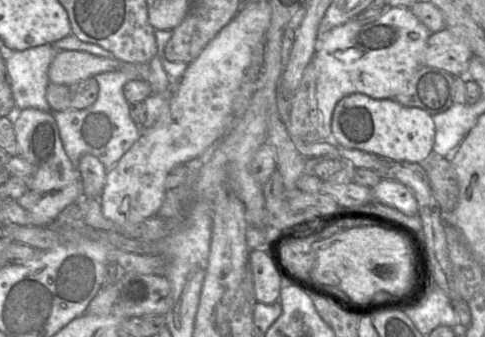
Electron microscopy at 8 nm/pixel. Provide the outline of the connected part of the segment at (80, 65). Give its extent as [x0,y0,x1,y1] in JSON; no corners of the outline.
[48,50,132,84]

